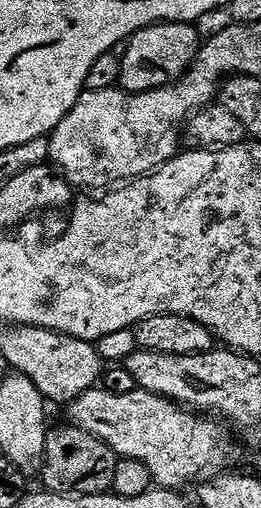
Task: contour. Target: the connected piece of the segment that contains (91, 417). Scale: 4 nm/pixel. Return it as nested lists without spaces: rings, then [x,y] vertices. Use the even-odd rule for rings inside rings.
[[[133,388],[127,394],[109,394],[102,389],[84,392],[69,403],[69,421],[97,438],[107,451],[115,450],[119,459],[138,462],[155,487],[178,492],[183,489],[181,486],[197,483],[225,467],[226,438],[217,421],[177,410],[173,401],[141,388]]]

